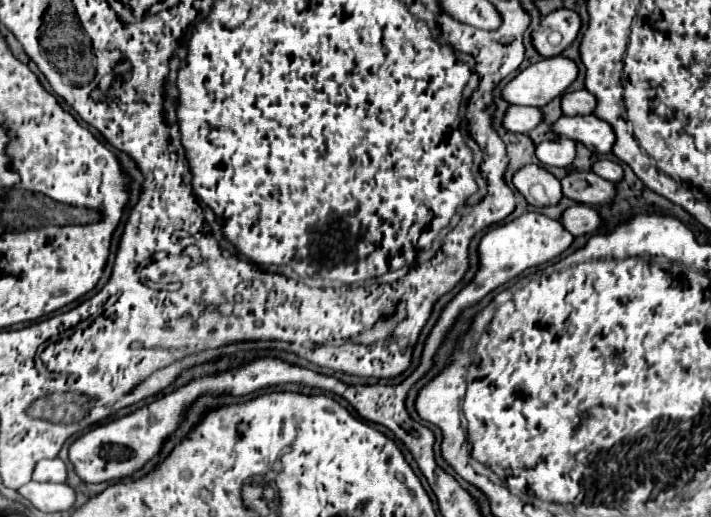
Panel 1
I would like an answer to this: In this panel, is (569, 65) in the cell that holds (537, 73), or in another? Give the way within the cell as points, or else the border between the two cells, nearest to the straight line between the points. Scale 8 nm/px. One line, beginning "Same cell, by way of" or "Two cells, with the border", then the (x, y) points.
Same cell, by way of (553, 72)

